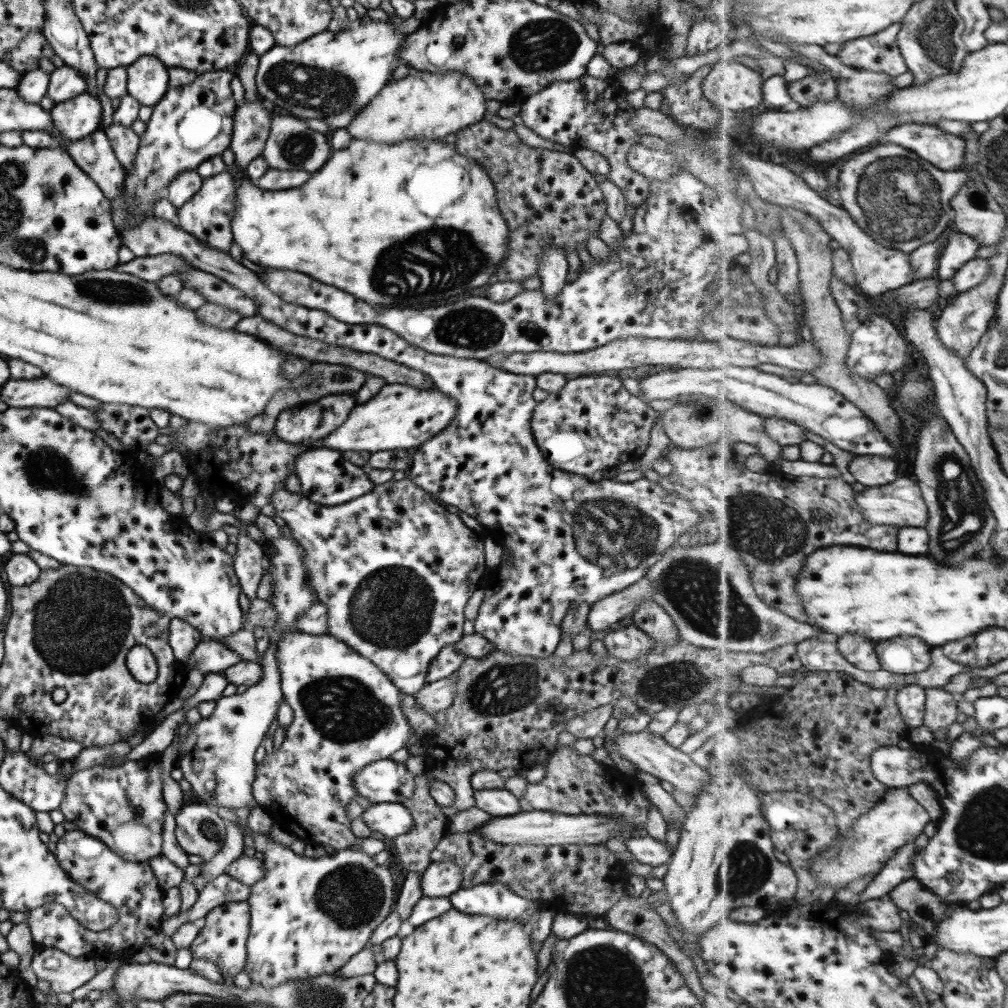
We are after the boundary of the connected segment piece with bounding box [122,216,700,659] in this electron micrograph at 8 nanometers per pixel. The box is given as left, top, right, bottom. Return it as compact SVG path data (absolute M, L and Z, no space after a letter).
M143 216L135 227L126 229L122 244L130 248L136 257L163 253L180 256L194 269L212 273L239 288L248 298L253 298L257 304L257 314L268 322L292 334L332 346L345 346L358 352L376 354L423 372L432 378L436 389L457 402L456 414L451 423L418 447L406 476L416 487L441 499L443 504L455 506L472 515L485 533L491 534L501 543L505 552L511 552L509 559L504 559L504 563L501 561L492 571L497 580L495 585L485 586L484 602L480 606L480 614L474 620L475 632L487 638L496 650L518 656L532 656L534 659L552 655L559 645L561 622L573 604L586 602L592 607L597 601L634 584L662 558L662 553L674 545L682 532L698 524L700 514L692 508L690 500L666 492L658 483L645 477L635 482L618 482L604 474L591 479L557 471L550 466L538 448L531 429L532 413L538 404L532 397L537 387L537 378L532 375L504 372L481 359L432 354L410 344L385 326L346 324L327 312L286 302L274 294L258 274L242 263L235 262L229 253L200 242L179 225L156 216Z

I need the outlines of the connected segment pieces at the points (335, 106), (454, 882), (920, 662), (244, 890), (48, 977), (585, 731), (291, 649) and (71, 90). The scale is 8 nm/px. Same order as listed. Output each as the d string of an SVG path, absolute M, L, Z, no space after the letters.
M366 21L366 23L357 22L354 24L350 30L346 29L346 31L339 31L338 33L334 33L331 31L324 31L311 36L307 40L300 44L296 44L296 46L274 46L270 48L264 56L260 56L259 65L257 68L257 73L255 74L255 85L257 86L257 91L262 98L262 100L267 103L274 110L279 111L281 113L287 113L289 115L293 115L298 119L318 119L330 124L330 128L346 128L346 126L350 126L350 122L352 122L352 118L356 118L356 112L360 112L360 108L364 108L374 96L376 96L382 88L384 88L385 84L388 84L393 79L391 78L392 71L400 64L400 52L402 52L402 44L404 44L404 38L408 38L409 34L404 34L401 31L396 29L391 22L384 23L379 21Z
M450 859L434 861L421 876L423 896L430 898L449 897L461 888L462 869Z
M896 638L877 643L883 669L902 674L926 672L932 666L932 649L923 638Z
M224 873L217 876L214 880L211 880L202 891L199 892L197 901L187 910L184 914L180 914L178 918L182 918L184 922L200 923L204 920L210 909L227 903L228 901L247 901L249 894L251 893L251 887L242 884L239 880L232 878L230 875Z
M42 947L33 954L30 970L37 980L48 982L57 994L71 993L98 974L94 961L72 957L51 947Z
M614 703L592 709L569 720L567 731L578 739L592 739L603 732L610 720Z
M303 631L287 632L275 642L275 655L281 678L281 691L283 692L284 700L292 707L293 721L286 728L286 738L280 748L274 748L272 753L266 755L260 766L257 767L252 789L253 798L258 805L272 806L272 808L288 814L296 822L302 822L300 826L312 838L324 838L324 840L313 840L312 843L314 845L330 845L336 851L348 849L356 840L352 829L350 829L351 820L346 816L346 805L350 802L351 798L354 798L354 795L358 795L353 787L353 776L372 761L388 759L396 750L406 748L408 738L414 734L414 729L408 724L400 707L400 694L402 692L400 692L397 686L394 686L389 676L382 672L371 660L364 658L353 648L340 642L332 635L311 635Z
M64 65L50 75L47 95L54 103L62 103L85 92L87 82L75 68Z

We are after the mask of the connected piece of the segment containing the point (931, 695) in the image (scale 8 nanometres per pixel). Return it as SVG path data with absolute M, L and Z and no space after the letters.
M944 687L927 689L927 724L937 737L943 737L960 716L958 695Z

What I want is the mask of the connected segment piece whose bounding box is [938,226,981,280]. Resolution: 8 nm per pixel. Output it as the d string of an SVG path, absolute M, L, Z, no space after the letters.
M953 226L949 235L949 243L940 259L938 278L941 280L954 280L955 275L966 264L976 259L980 247L981 244L976 240L976 237L963 233Z

